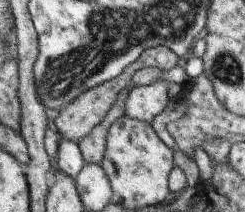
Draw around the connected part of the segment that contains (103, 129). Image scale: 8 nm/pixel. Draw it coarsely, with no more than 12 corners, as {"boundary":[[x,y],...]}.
{"boundary":[[124,93],[108,116],[79,142],[87,164],[101,164],[110,127],[124,116]]}

